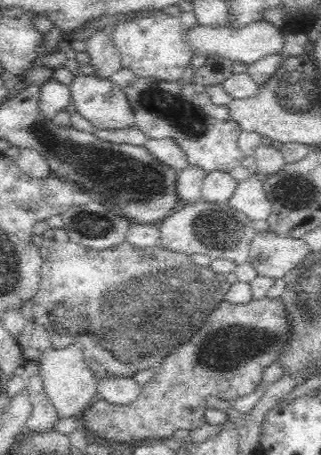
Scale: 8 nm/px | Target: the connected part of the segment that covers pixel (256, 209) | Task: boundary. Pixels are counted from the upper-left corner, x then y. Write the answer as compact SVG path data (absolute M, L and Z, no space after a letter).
M251 175L247 180L237 183L235 194L228 200L236 211L252 222L266 220L272 211L272 204L263 191L263 183Z

